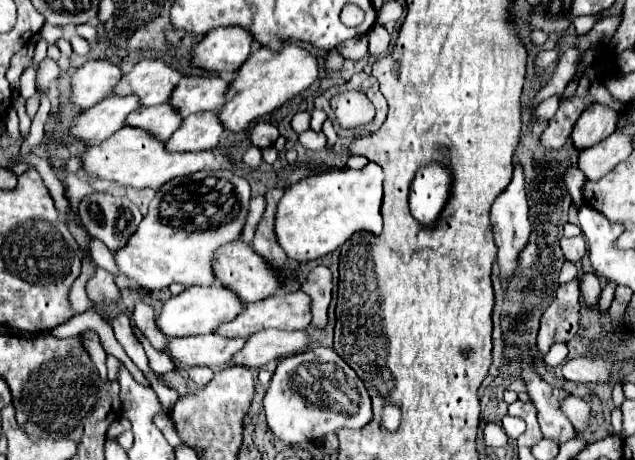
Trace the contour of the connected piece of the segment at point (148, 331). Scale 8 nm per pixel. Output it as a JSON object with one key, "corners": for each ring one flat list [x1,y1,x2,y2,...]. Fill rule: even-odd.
{"corners":[[138,302,136,308,134,308,134,324,144,334,144,338,150,340,150,344,156,350,164,352,164,348,166,348,166,336,156,326,156,316,154,316,154,308,152,306,148,306,144,302]]}

